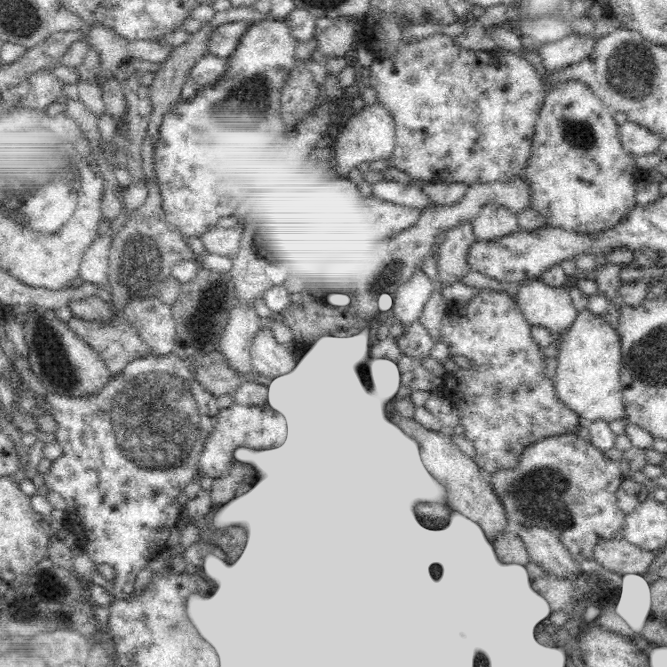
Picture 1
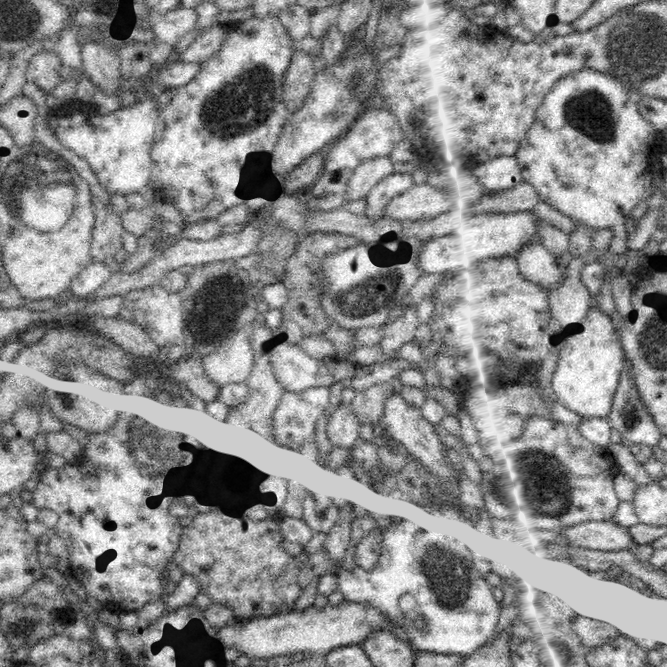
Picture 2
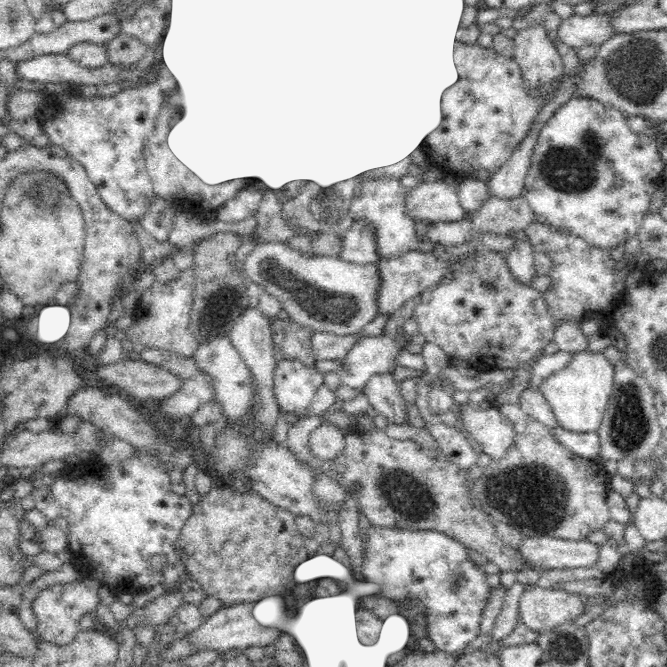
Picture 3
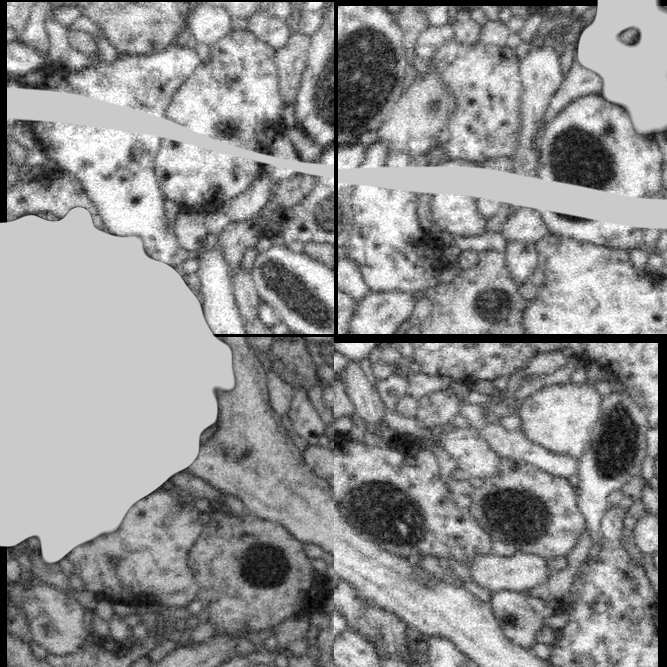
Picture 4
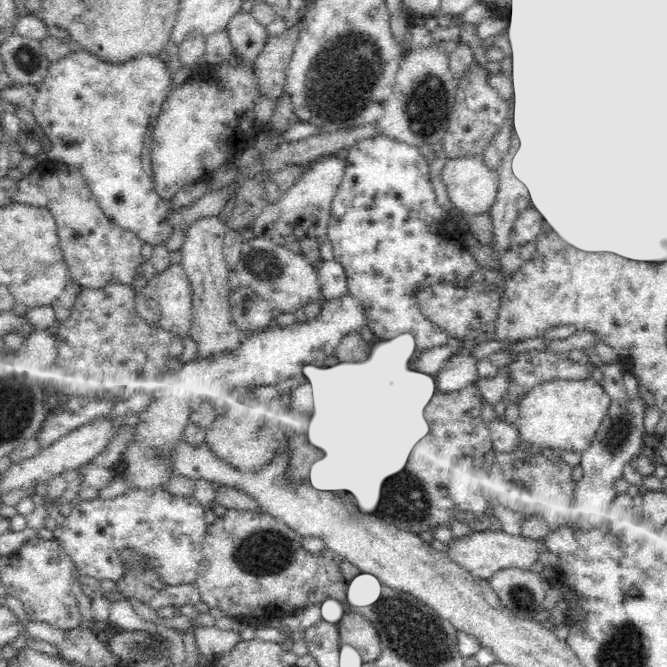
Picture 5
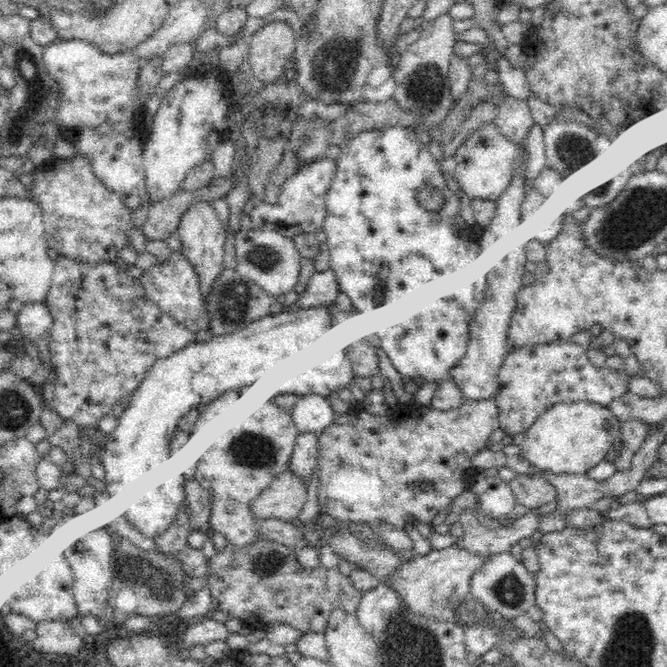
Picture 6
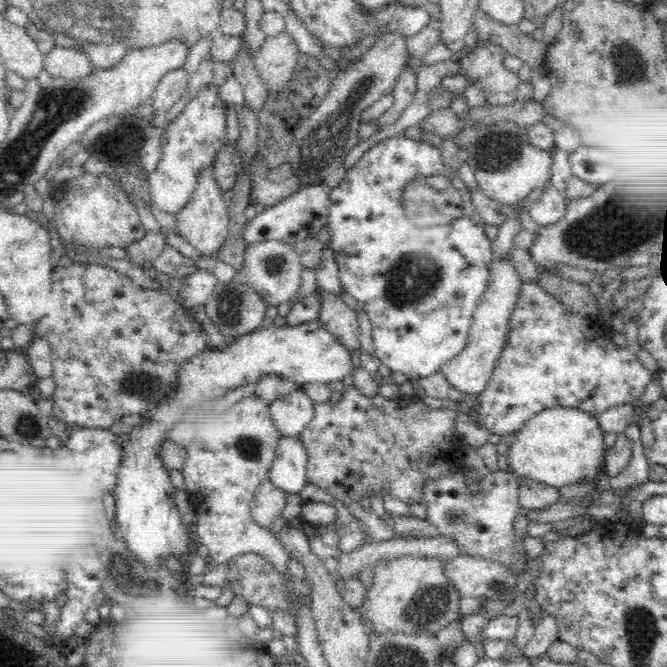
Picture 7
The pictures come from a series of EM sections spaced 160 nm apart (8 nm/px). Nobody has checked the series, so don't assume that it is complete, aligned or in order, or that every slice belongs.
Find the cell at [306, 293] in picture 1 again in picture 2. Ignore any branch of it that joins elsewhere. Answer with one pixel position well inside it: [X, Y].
[302, 317]

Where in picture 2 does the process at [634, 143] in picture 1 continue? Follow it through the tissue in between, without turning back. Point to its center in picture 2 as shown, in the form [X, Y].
[661, 115]

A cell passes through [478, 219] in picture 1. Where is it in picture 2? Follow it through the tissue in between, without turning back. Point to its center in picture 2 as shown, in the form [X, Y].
[500, 173]

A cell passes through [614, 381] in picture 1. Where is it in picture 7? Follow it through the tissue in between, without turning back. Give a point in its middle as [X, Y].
[560, 447]

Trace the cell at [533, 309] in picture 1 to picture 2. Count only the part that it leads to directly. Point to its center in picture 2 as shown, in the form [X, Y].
[536, 264]

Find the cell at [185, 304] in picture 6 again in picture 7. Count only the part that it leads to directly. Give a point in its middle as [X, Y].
[201, 285]

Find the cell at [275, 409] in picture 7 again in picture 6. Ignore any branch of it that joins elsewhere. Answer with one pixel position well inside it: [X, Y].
[311, 414]

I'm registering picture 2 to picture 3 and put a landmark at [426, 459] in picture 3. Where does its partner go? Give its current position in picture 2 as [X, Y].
[429, 459]

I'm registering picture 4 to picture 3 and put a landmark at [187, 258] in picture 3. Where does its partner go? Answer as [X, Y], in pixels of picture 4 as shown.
[192, 265]

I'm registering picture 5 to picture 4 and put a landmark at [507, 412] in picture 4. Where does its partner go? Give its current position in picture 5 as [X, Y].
[513, 392]

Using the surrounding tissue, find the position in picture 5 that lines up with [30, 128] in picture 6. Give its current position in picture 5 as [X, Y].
[34, 139]

